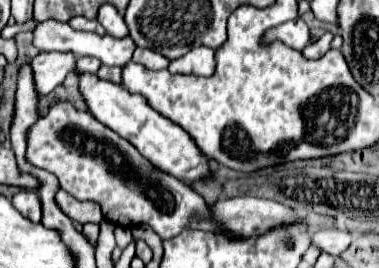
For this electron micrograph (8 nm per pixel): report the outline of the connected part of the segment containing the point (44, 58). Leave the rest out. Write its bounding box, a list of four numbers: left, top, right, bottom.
[32,52,76,96]

